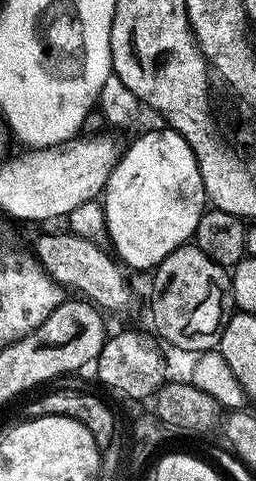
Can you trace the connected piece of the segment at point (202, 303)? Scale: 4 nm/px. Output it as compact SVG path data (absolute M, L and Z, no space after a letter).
M186 244L164 258L151 277L153 299L149 306L153 309L156 337L162 343L170 342L181 350L192 352L220 347L221 334L235 313L230 271L209 259L195 244Z

